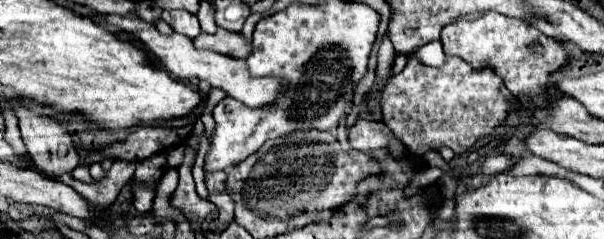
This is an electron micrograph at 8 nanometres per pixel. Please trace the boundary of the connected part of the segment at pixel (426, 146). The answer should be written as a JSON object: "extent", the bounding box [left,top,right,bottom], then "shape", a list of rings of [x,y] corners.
{"extent":[379,56,515,156],"shape":[[[409,56],[403,72],[383,84],[379,102],[383,122],[409,152],[423,156],[443,146],[455,154],[465,154],[479,138],[503,126],[515,100],[491,66],[475,68],[457,56],[447,56],[443,68],[431,68]]]}

